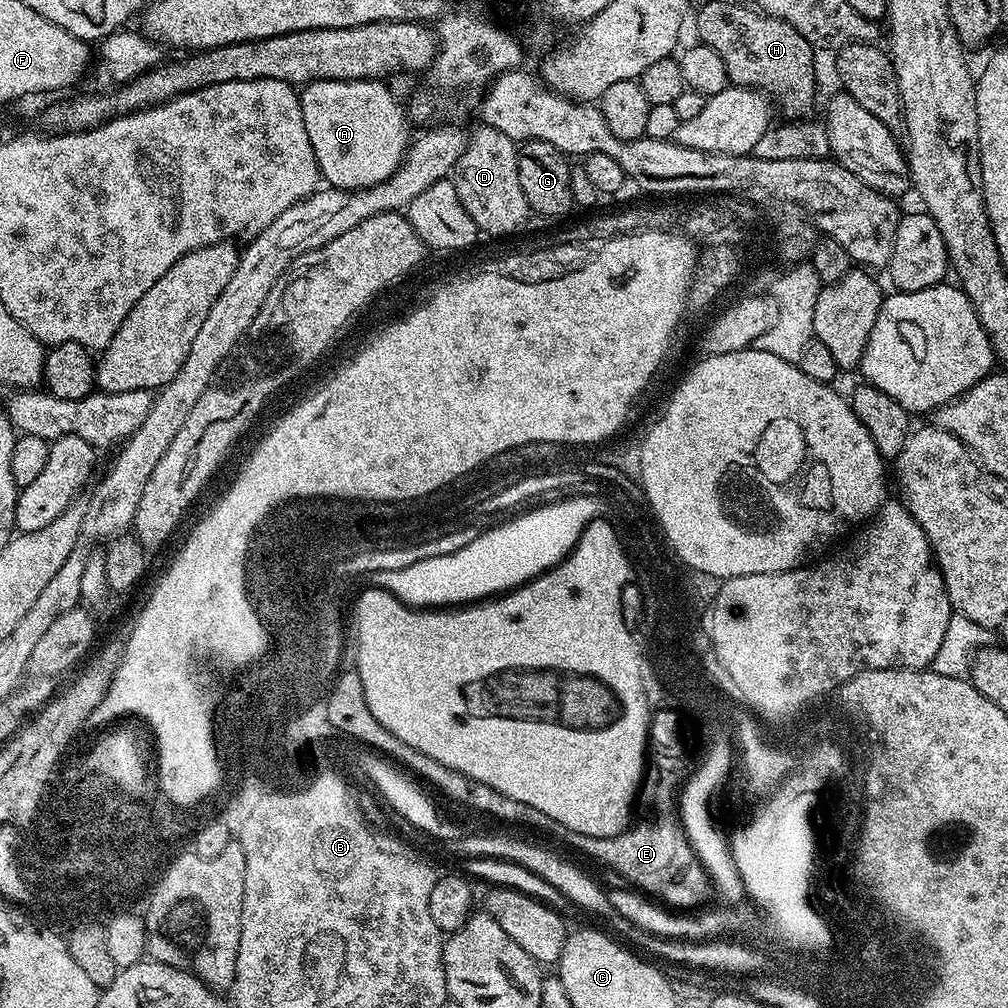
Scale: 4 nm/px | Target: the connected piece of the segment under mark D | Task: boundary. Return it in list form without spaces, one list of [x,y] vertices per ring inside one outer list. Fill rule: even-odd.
[[[480,126],[476,133],[467,137],[468,145],[458,158],[450,177],[453,186],[466,206],[466,214],[474,218],[481,233],[489,232],[492,236],[508,236],[516,232],[530,217],[526,194],[522,194],[522,182],[518,182],[517,141],[510,139],[502,130]]]

